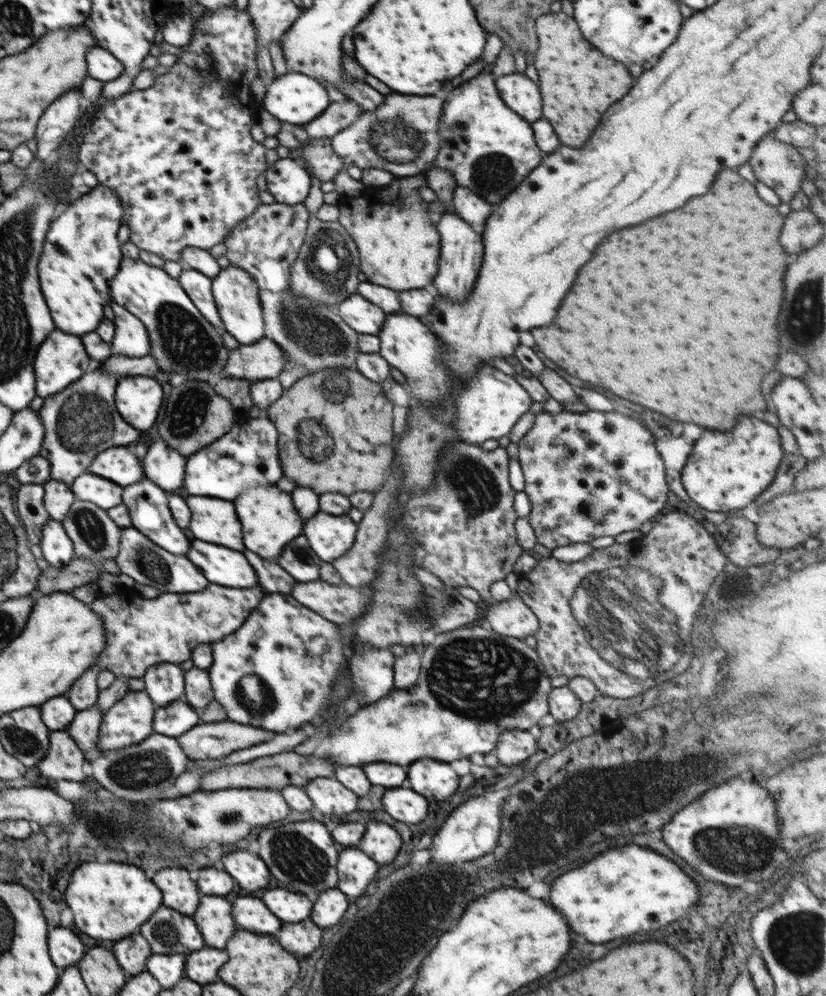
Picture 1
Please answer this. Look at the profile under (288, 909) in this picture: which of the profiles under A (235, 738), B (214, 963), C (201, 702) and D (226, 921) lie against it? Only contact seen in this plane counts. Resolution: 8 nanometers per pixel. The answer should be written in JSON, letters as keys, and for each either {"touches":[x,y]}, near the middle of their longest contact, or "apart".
{"A":"apart","B":"apart","C":"apart","D":"apart"}

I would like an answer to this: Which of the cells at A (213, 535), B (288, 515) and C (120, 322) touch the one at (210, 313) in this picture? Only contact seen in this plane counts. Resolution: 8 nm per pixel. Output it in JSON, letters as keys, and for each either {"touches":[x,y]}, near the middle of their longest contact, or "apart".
{"A":"apart","B":"apart","C":"apart"}

